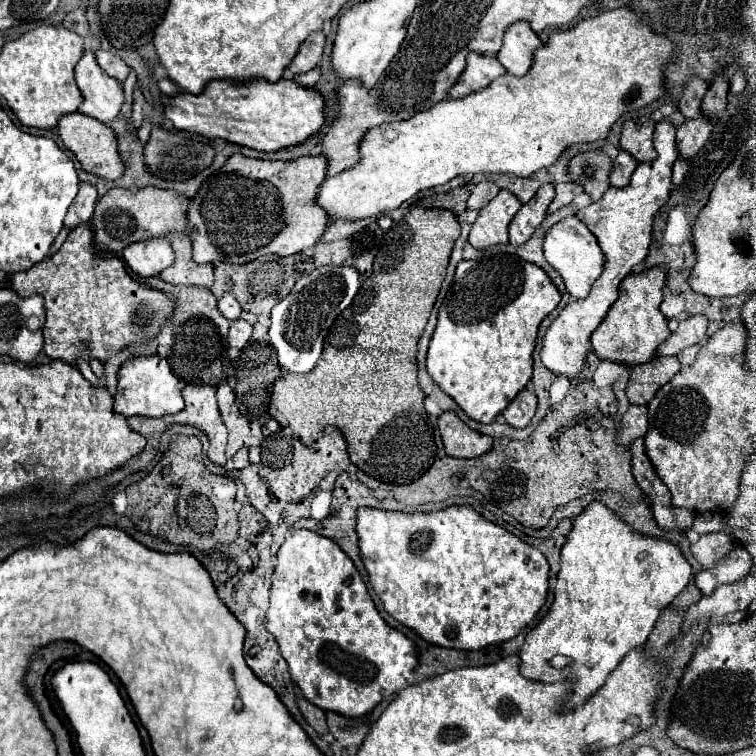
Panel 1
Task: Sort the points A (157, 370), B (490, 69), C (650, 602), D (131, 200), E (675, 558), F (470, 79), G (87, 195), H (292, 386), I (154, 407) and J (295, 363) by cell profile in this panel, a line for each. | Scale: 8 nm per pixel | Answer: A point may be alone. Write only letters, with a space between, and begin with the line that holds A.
A I
B F
C E
D
G
H
J

